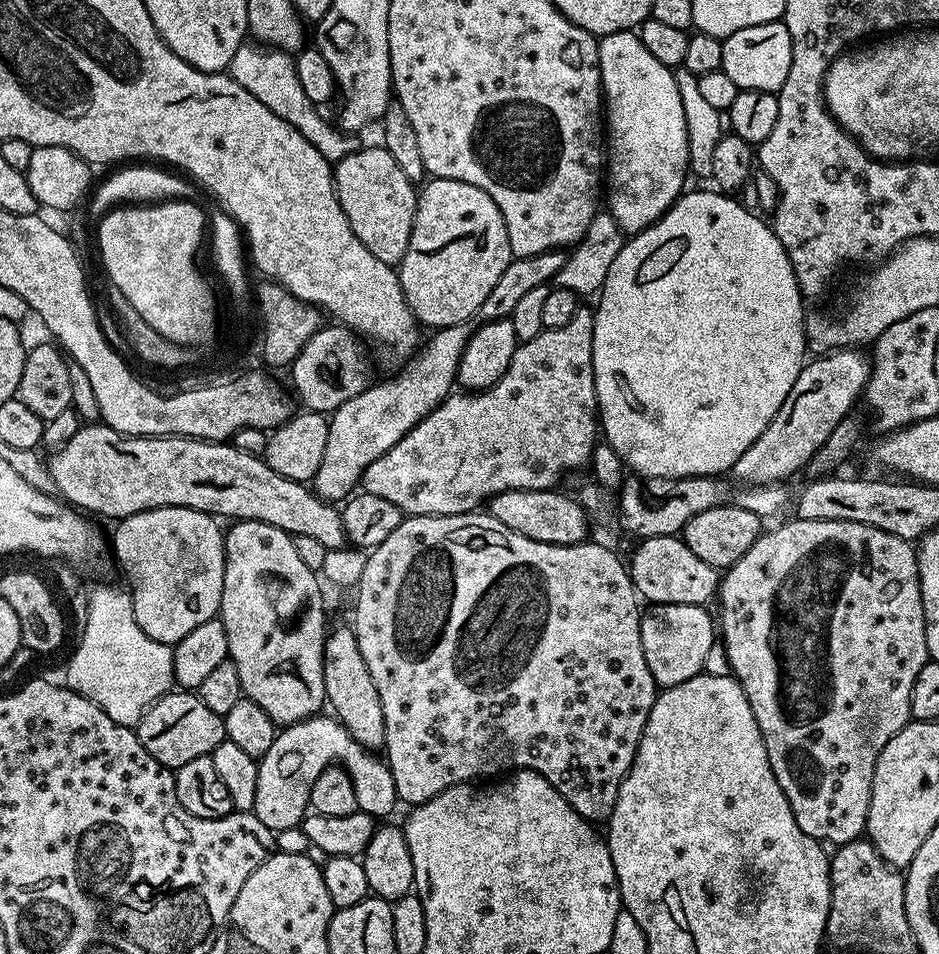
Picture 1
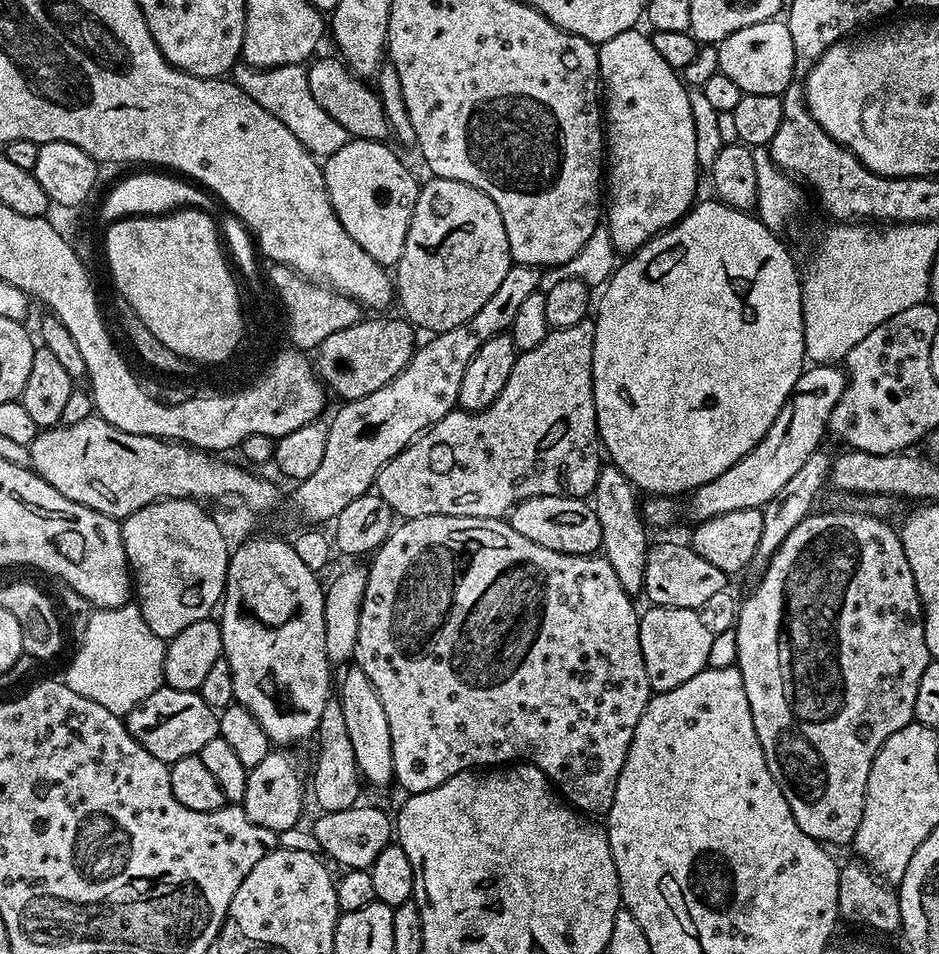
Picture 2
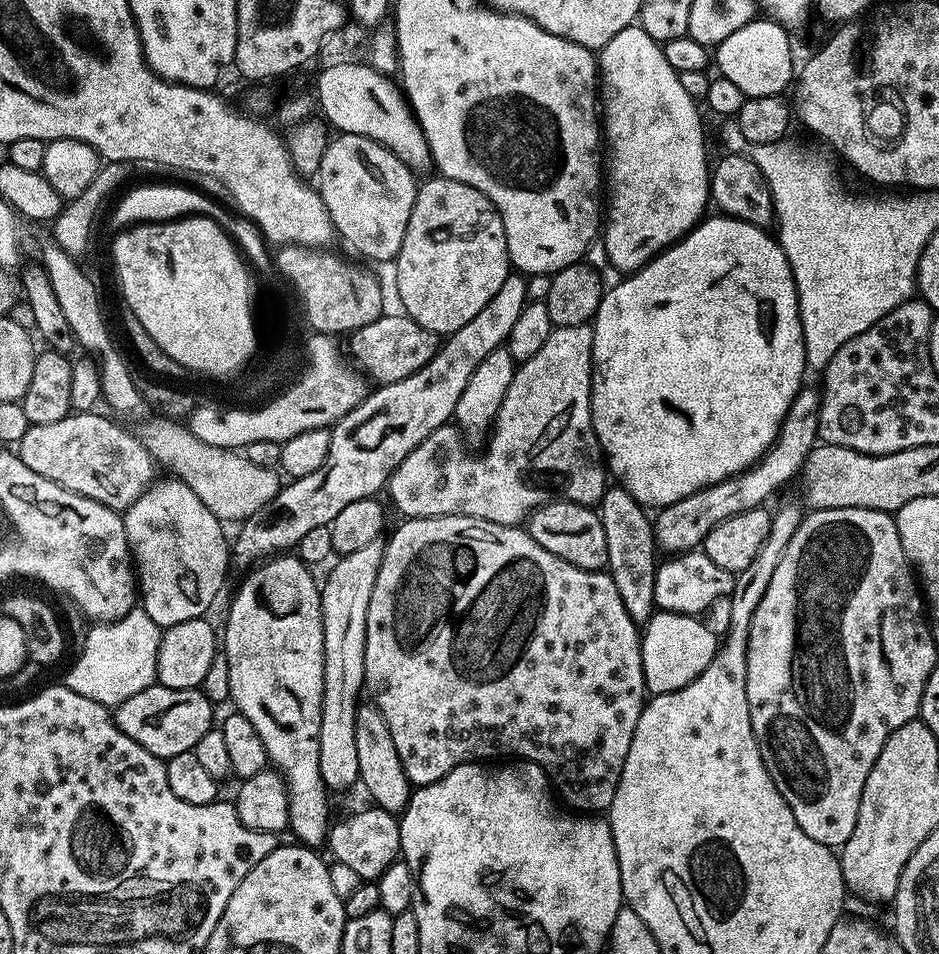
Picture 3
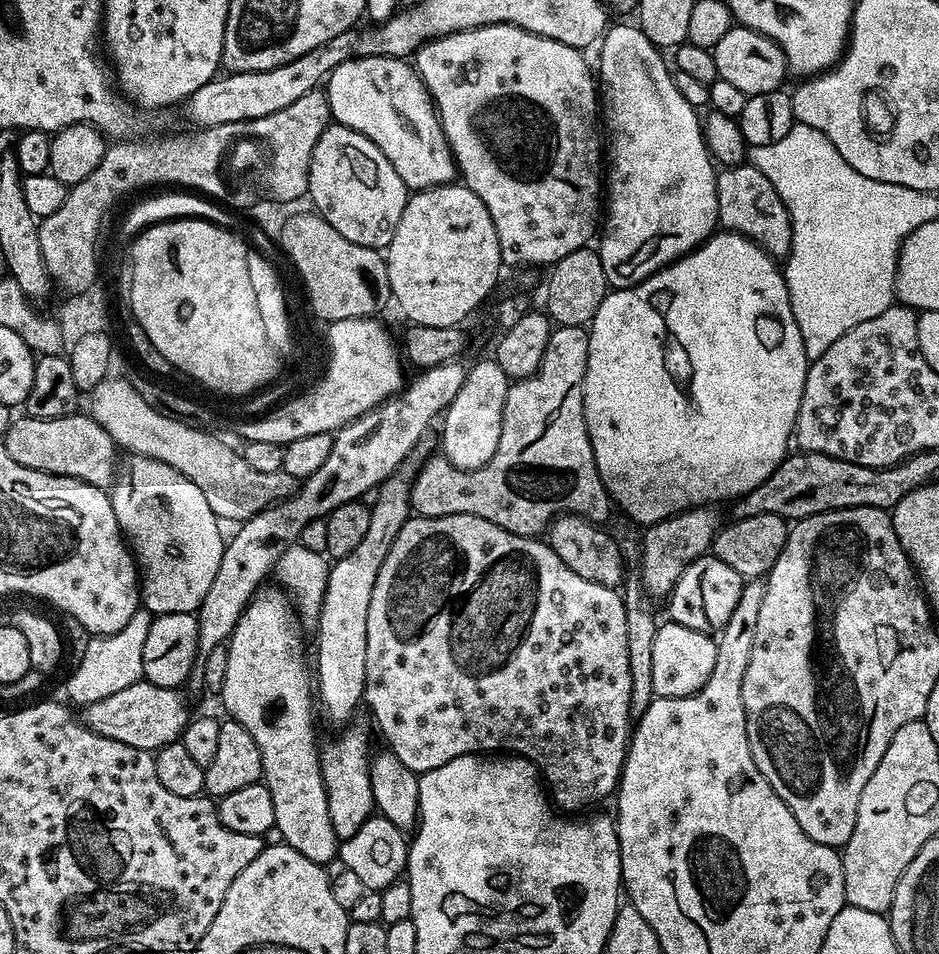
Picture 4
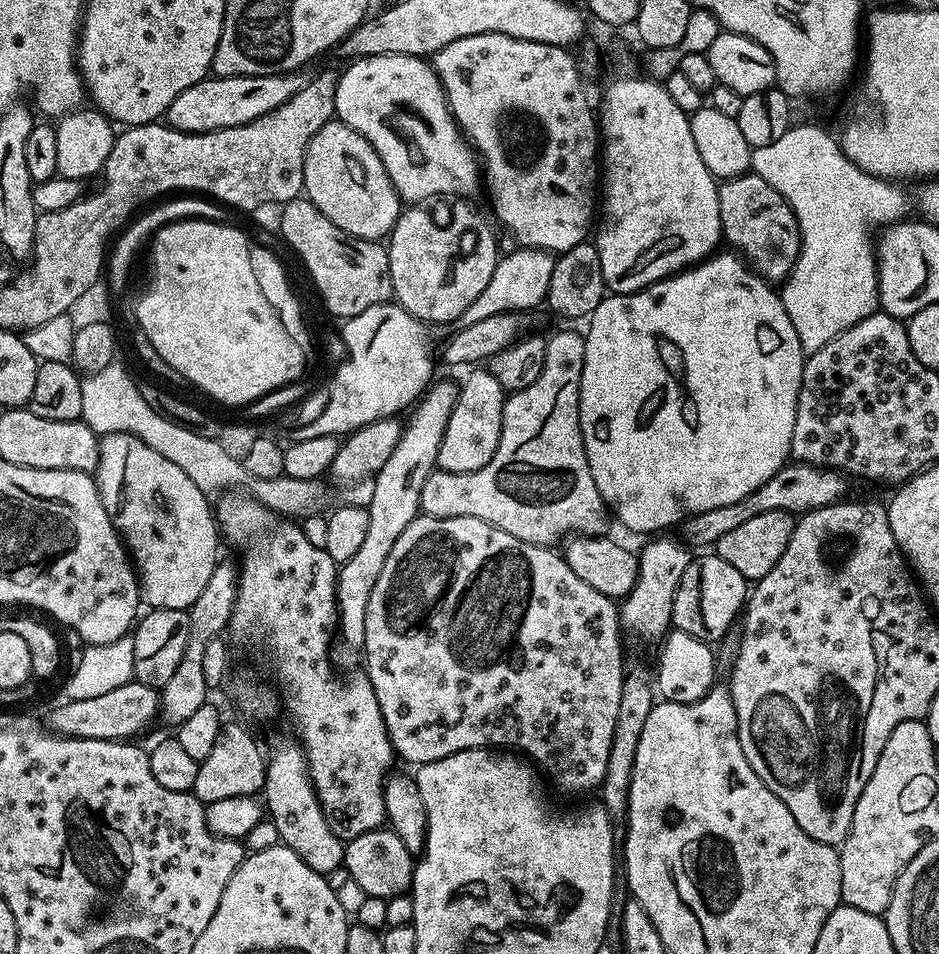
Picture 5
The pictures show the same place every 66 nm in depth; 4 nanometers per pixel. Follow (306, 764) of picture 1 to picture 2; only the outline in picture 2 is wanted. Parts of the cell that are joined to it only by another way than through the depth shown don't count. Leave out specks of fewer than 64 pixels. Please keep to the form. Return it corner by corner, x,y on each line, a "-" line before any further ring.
288,750
269,751
258,766
248,769
246,778
246,794
243,810
250,822
258,822
258,826
266,826
266,830
277,834
297,827
301,823
300,811
306,800
306,776
300,773
300,764

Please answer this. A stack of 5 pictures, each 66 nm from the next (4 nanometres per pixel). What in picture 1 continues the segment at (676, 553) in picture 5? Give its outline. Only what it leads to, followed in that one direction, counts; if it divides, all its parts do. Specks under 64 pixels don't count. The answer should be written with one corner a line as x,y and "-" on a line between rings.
832,350
820,355
824,356
818,357
817,360
809,359
805,363
786,402
782,402
778,414
774,414
770,426
762,430
762,434
753,442
750,450
746,450
746,454
742,454
742,458
738,458
736,465
731,468
731,475
736,475
740,479
737,481
745,485
778,484
787,481
787,476
794,475
799,468
801,471
807,465
813,454
828,441
830,434
834,434
834,426
838,426
838,422
842,422
842,418
853,411
852,406
856,400
858,402
865,385
868,384
869,361
865,357
863,360
856,350

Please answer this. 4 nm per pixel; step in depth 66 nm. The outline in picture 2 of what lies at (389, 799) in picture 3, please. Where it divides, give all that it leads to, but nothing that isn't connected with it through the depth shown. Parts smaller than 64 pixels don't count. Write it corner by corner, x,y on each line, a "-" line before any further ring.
348,667
343,669
344,677
338,680
338,699
342,706
342,718
346,718
350,746
354,750
361,777
376,788
384,788
394,780
394,746
390,746
390,722
386,722
386,710
382,710
382,701
378,699
370,678
366,678
360,668

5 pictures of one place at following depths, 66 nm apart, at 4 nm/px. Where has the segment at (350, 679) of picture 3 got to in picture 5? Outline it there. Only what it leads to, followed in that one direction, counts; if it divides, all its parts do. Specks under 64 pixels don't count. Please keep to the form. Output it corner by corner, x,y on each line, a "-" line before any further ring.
439,380
420,397
411,413
413,416
408,424
406,420
403,425
398,446
394,446
394,454
390,454
386,466
376,472
372,480
374,498
370,498
367,507
370,526
366,530
366,539
354,558
339,565
336,574
338,639
333,643
330,653
330,659
337,669
356,670
361,667
366,642
366,606
370,606
370,593
378,583
382,566
386,566
386,558
390,558
390,550
394,550
394,542
398,542
402,530
406,530
406,526
410,526
410,522
421,515
422,486
426,486
426,478
430,478
436,468
438,450
446,434
446,422
450,422
454,402
460,393
457,381

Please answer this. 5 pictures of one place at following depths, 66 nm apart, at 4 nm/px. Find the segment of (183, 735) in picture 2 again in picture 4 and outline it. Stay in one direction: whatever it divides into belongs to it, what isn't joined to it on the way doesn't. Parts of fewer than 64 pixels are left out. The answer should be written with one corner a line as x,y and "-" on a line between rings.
146,679
139,680
134,686
126,686
123,690
110,694
110,698
101,698
99,702
87,705
83,709
82,719
90,730
106,738
114,738
114,742
126,742
126,746
135,748
159,750
168,744
177,743
183,737
185,726
188,725
190,719
188,704
179,696
180,694
175,688
163,688
154,686

